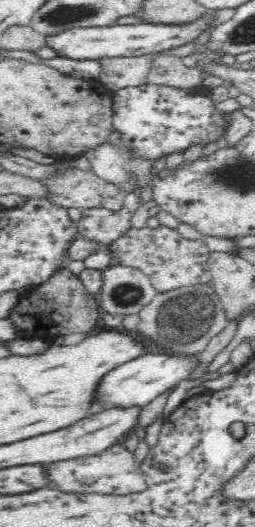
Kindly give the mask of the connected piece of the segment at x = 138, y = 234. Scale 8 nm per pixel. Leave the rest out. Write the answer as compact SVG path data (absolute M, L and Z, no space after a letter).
M159 225L156 228L131 228L125 234L110 242L106 250L112 255L111 265L136 268L146 274L152 281L156 292L168 292L178 287L210 284L212 275L208 248L202 241L187 240L177 229Z

